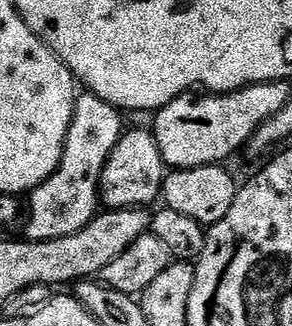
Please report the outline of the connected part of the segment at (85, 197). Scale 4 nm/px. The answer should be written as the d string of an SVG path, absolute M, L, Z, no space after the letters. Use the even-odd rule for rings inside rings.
M86 92L79 97L66 137L60 168L56 168L56 172L48 176L44 184L29 191L30 206L28 202L28 209L24 214L25 241L47 242L60 236L72 236L83 230L94 219L94 215L99 213L100 180L112 148L116 148L116 144L122 139L122 118L123 111L100 100L95 94Z

